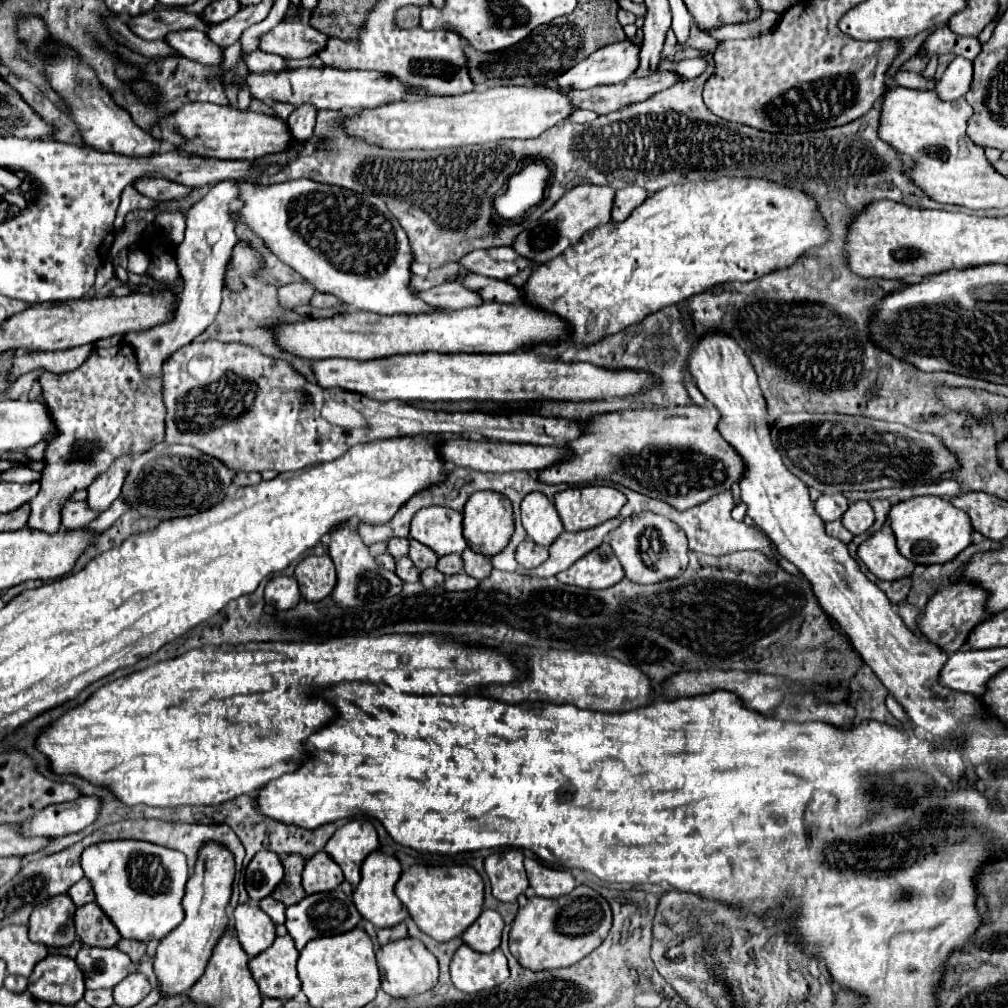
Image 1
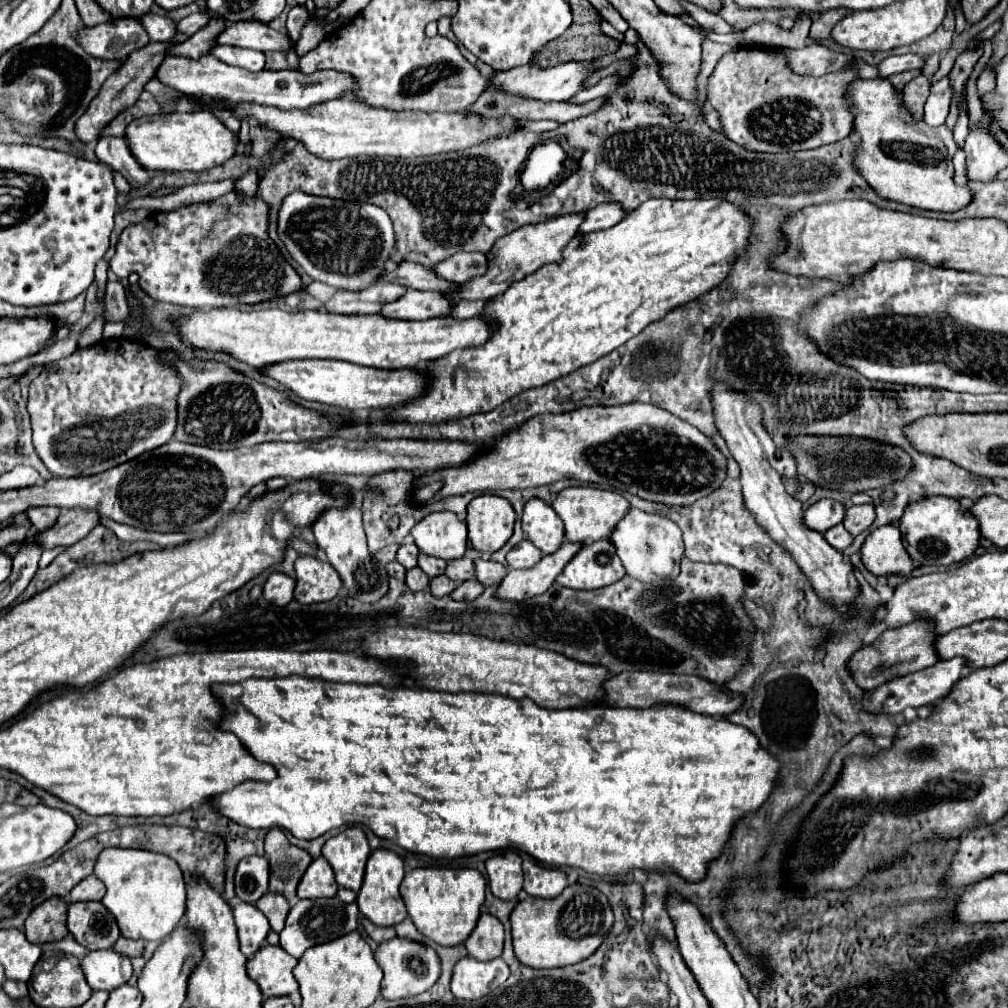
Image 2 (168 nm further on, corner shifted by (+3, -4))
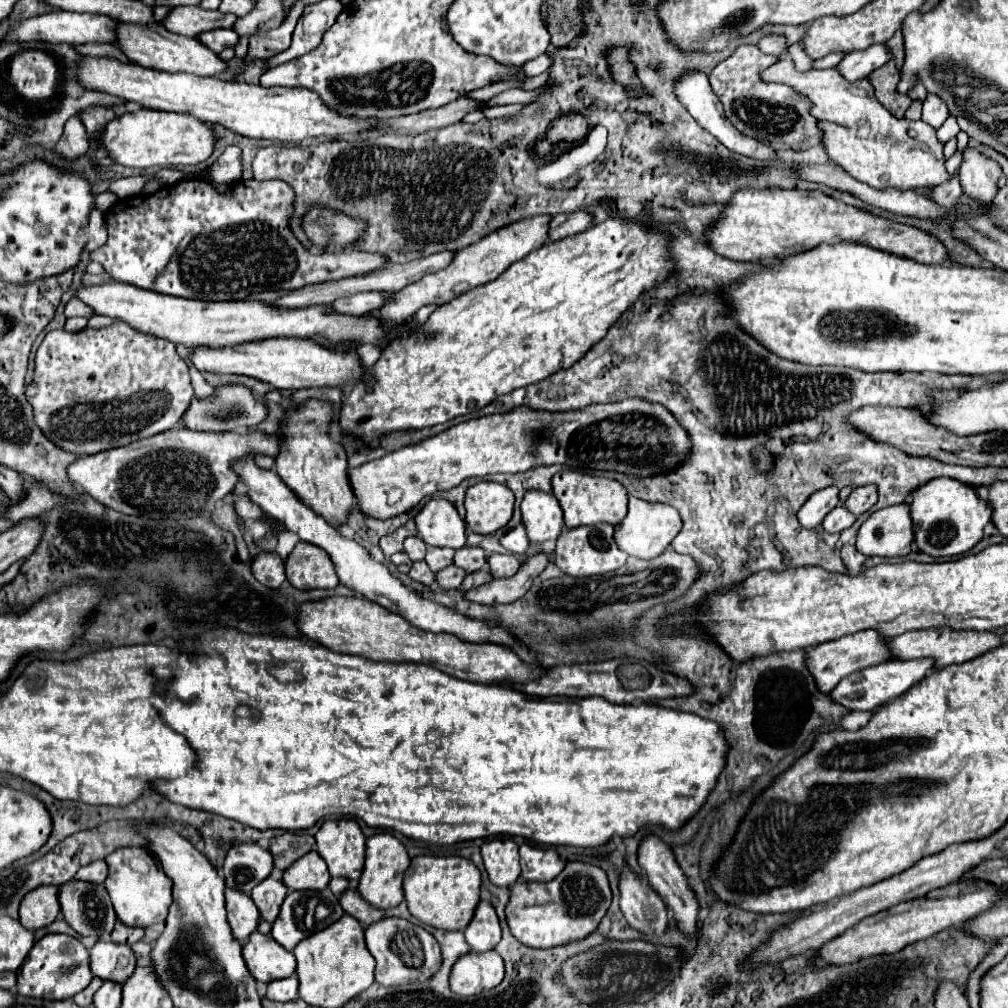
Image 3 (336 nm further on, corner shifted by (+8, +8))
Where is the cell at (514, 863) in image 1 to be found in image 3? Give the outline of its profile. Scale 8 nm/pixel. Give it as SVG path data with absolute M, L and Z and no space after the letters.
M494 838L482 844L482 860L494 886L512 886L520 876L518 844L512 838Z

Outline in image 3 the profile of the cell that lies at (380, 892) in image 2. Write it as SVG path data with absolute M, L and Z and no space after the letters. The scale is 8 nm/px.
M376 834L366 840L366 862L364 870L358 882L360 896L374 908L386 910L394 908L404 900L402 892L402 876L406 868L410 866L410 856L406 854L406 848L392 836L392 834Z

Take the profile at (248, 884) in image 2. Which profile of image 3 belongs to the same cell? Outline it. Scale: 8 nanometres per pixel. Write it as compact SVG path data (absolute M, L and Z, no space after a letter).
M236 844L228 850L224 860L226 886L250 894L272 870L272 856L258 844Z

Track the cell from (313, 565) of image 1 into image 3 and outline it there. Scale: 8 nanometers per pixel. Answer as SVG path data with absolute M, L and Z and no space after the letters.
M298 542L292 554L286 558L286 578L294 588L334 588L338 576L328 552L308 542Z

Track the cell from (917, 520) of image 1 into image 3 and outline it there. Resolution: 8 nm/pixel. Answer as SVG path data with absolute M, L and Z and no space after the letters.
M936 478L912 492L910 502L914 522L914 544L930 556L958 556L982 540L982 530L990 522L990 506L972 486L952 478Z

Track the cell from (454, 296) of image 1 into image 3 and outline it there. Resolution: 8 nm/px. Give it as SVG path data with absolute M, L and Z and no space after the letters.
M360 292L356 296L346 296L336 300L332 308L336 308L336 312L344 312L350 316L362 316L362 314L380 310L390 298L392 298L392 292Z

